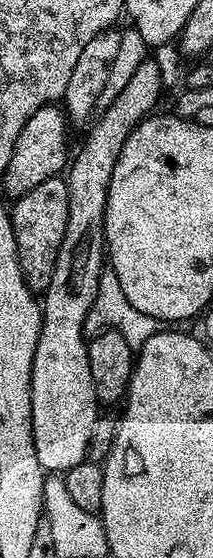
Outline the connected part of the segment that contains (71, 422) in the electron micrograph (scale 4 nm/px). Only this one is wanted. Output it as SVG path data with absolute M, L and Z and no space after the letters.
M146 58L131 76L131 80L118 91L103 116L88 132L78 154L72 157L65 179L68 184L68 216L64 229L63 244L57 253L51 283L43 292L41 300L42 320L39 340L32 364L30 386L32 404L32 434L36 446L36 459L44 471L64 474L86 459L99 419L99 404L91 380L88 343L85 337L85 318L98 294L101 271L105 268L104 212L106 196L109 194L110 178L118 160L118 154L126 142L130 129L150 113L161 94L161 70L152 58Z

